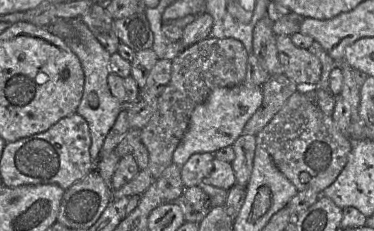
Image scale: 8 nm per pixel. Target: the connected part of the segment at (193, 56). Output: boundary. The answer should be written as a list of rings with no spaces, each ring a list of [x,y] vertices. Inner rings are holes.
[[[212,36],[199,41],[180,52],[172,60],[171,78],[158,97],[157,110],[145,126],[140,137],[148,151],[148,166],[127,184],[112,191],[112,201],[121,197],[143,194],[173,163],[173,152],[183,138],[196,106],[201,104],[216,88],[233,87],[245,82],[248,52],[243,43],[235,38]]]

